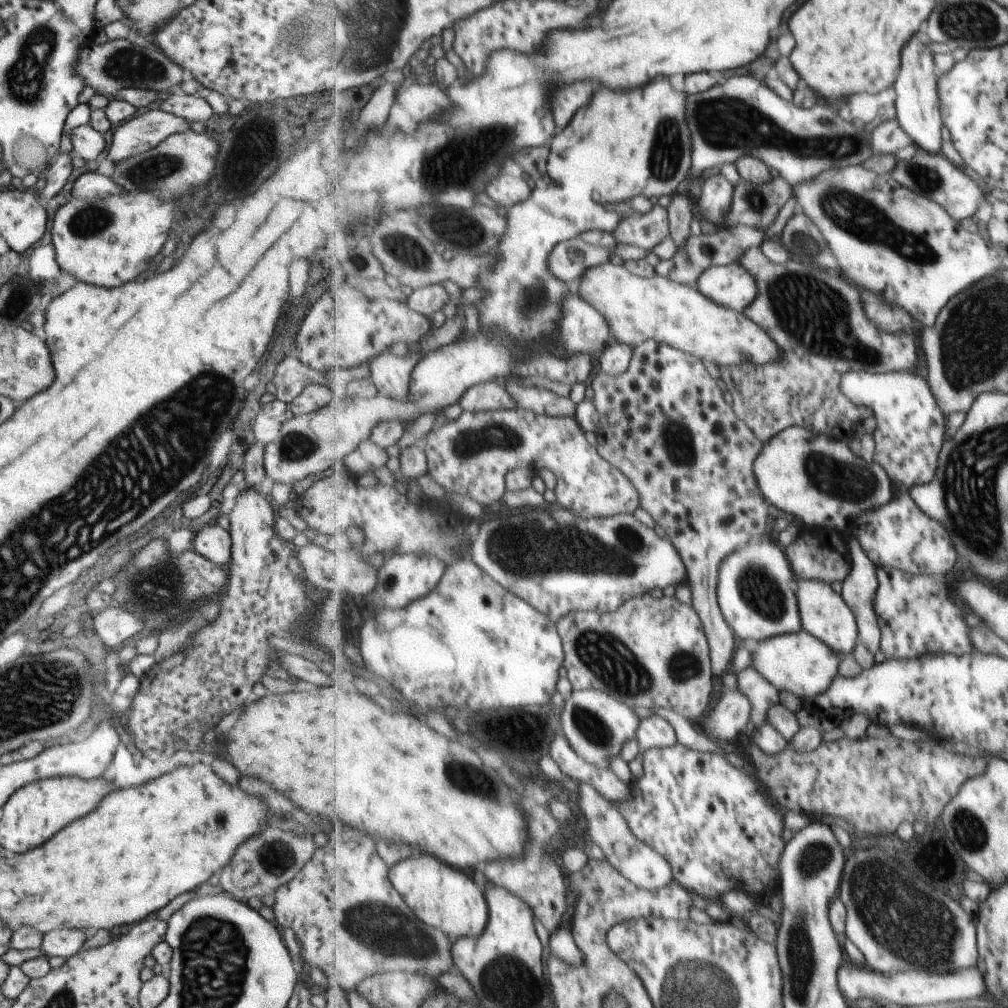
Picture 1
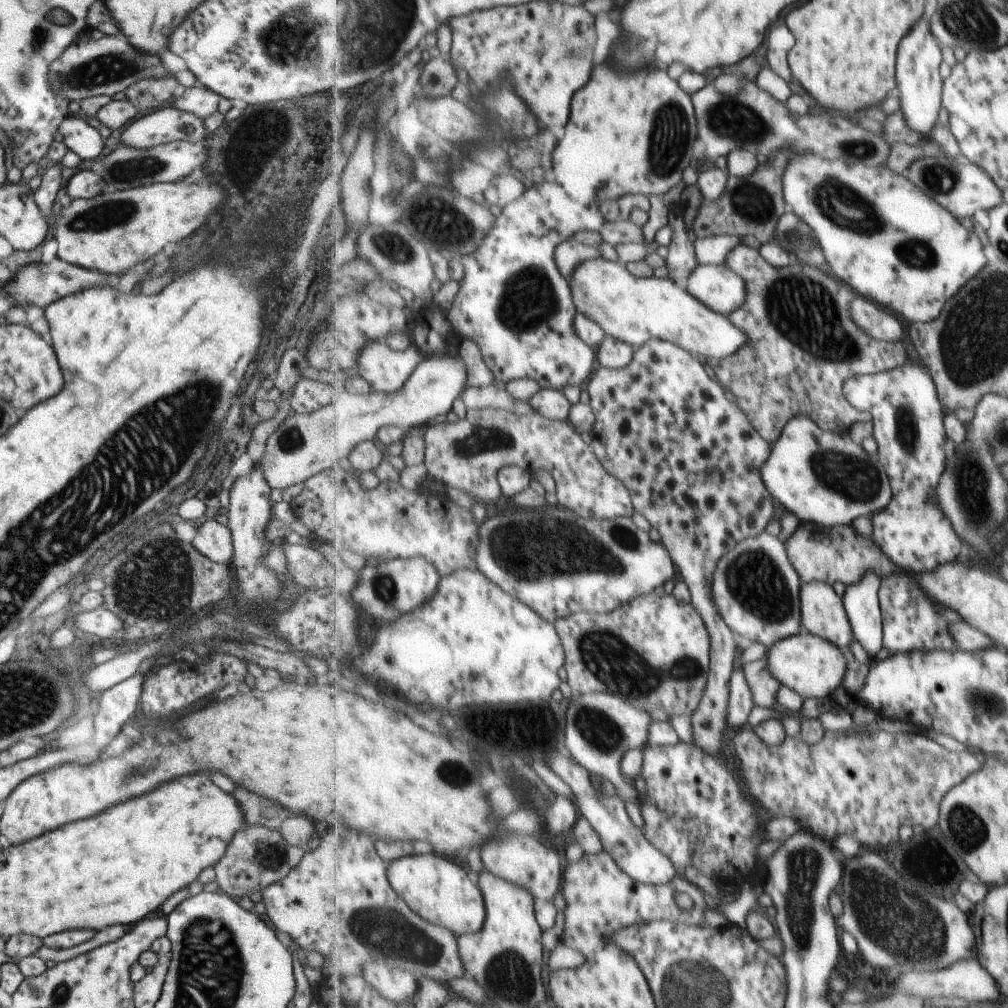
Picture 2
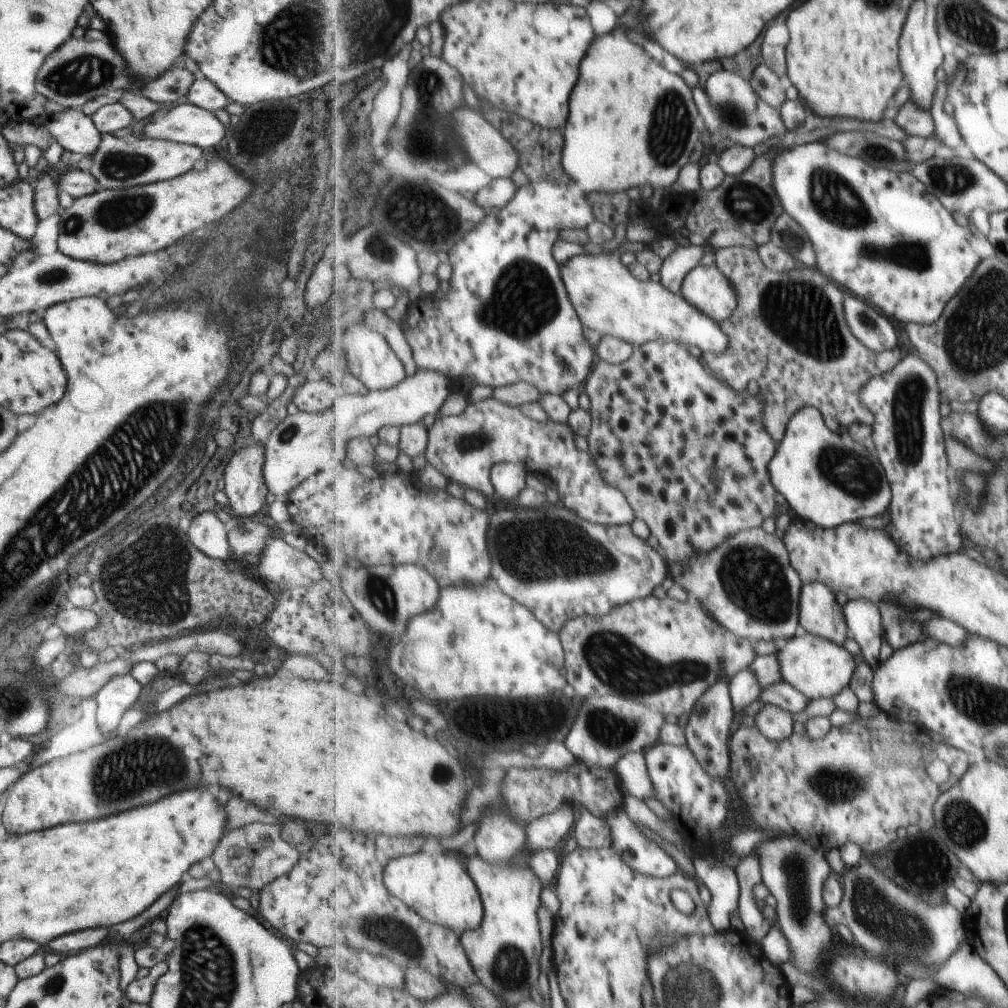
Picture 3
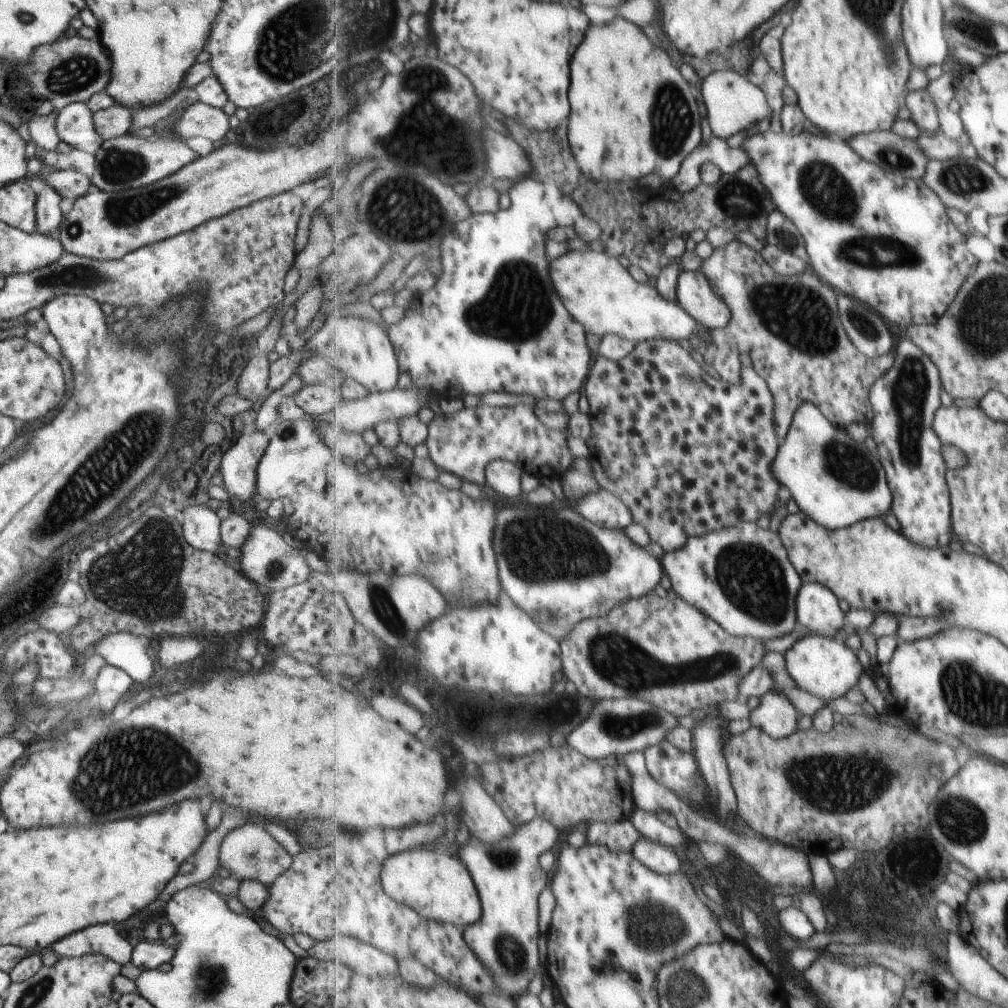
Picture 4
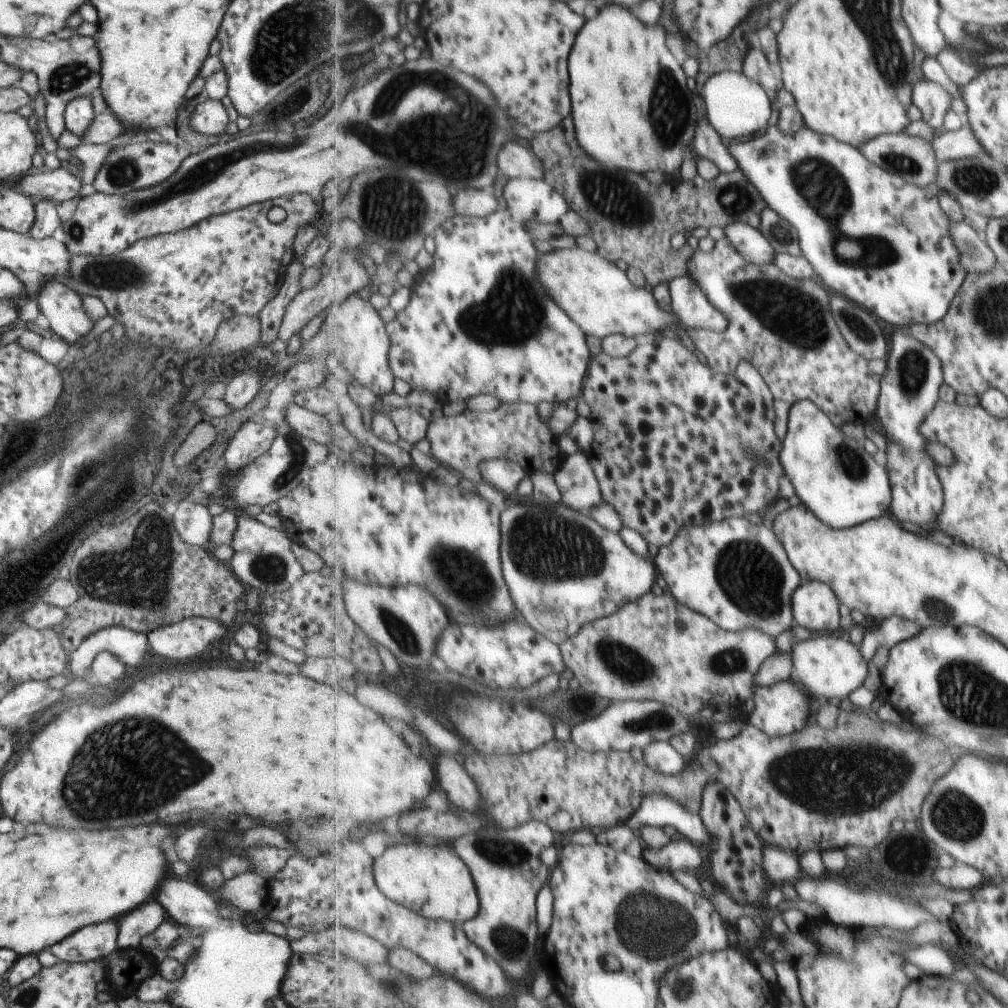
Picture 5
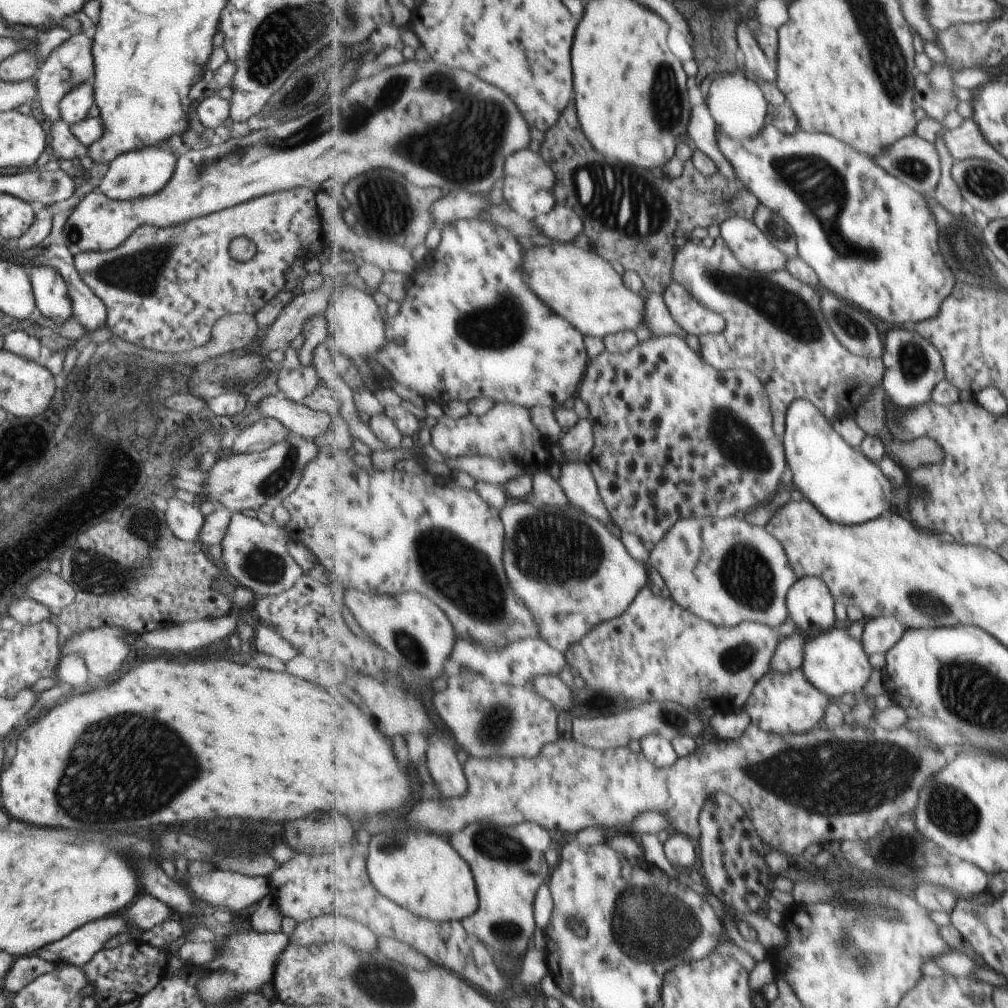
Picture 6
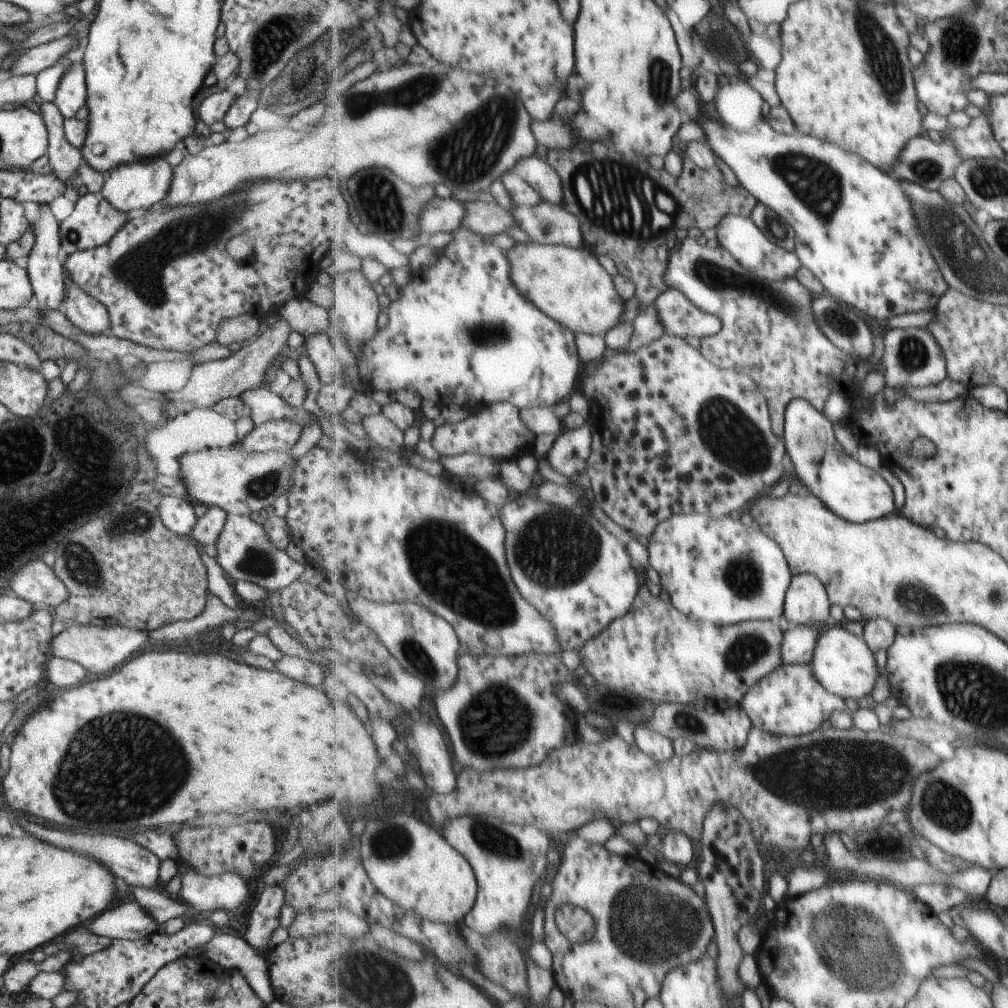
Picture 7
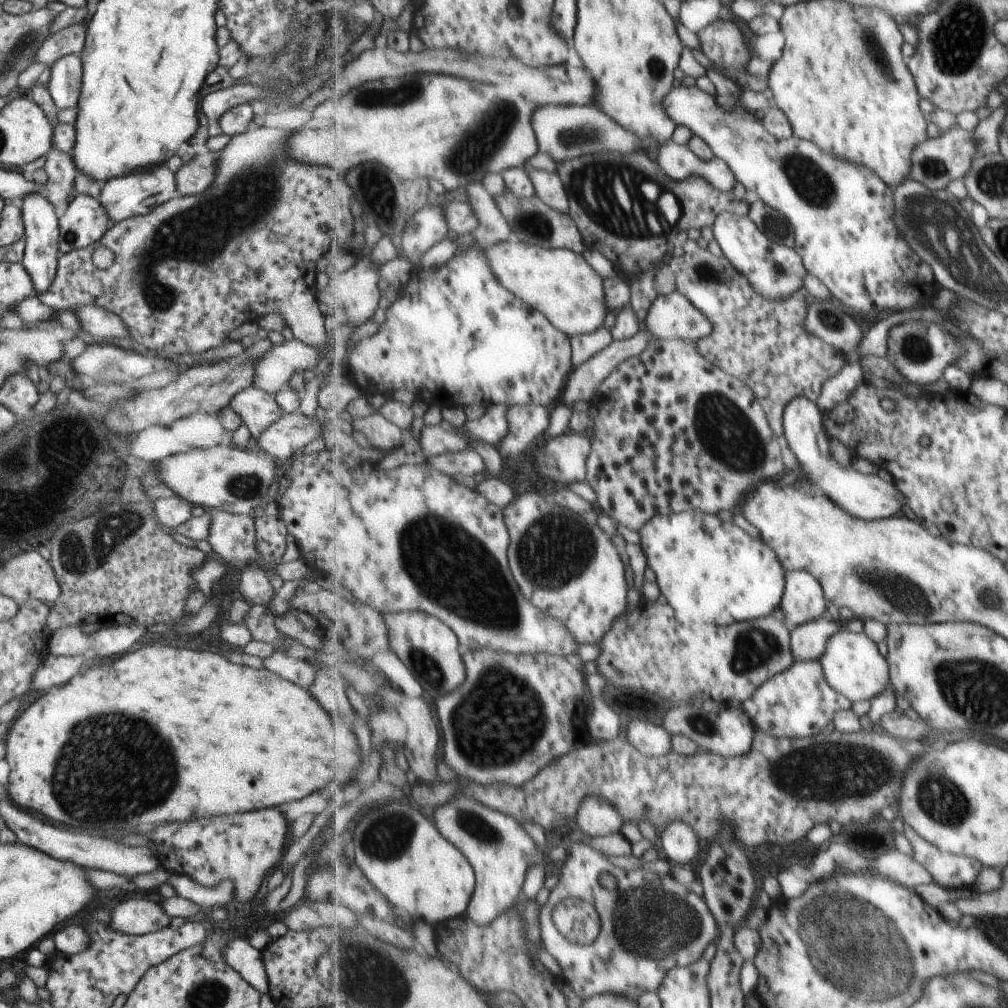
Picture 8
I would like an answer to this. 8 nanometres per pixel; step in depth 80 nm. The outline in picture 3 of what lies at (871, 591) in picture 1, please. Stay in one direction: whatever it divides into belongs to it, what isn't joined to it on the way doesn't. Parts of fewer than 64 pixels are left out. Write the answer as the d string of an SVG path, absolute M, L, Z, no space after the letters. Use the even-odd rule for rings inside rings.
M848 600L844 605L850 636L861 646L865 662L877 669L881 644L885 641L885 627L882 622L880 607L869 600Z

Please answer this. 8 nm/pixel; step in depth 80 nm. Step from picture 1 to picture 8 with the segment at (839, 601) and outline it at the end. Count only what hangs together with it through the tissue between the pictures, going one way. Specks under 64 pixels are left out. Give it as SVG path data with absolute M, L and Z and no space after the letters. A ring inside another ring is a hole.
M787 571L780 608L791 628L805 625L827 615L826 593L822 583L807 571Z

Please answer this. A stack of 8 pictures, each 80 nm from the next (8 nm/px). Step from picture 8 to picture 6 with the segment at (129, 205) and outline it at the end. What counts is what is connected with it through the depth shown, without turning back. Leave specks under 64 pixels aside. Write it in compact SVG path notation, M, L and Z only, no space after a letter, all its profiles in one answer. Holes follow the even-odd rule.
M143 146L143 148L137 148L137 150L123 152L102 167L103 173L97 191L106 198L117 201L151 196L167 184L167 180L173 174L175 162L174 154L163 146Z

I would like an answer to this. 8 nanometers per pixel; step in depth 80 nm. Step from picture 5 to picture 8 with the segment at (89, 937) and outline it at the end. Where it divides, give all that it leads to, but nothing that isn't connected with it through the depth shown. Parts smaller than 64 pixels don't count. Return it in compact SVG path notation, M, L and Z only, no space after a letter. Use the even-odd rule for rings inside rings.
M147 894L145 898L129 898L111 910L111 928L131 936L161 930L168 926L169 920L153 894Z

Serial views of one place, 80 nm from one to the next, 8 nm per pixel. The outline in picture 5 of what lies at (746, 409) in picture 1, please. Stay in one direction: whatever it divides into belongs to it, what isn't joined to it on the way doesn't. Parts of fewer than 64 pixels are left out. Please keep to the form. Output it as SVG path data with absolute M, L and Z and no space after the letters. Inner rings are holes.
M726 236L718 240L710 252L701 252L697 249L689 264L691 264L689 266L691 278L695 278L695 282L700 282L703 290L707 292L707 298L727 316L730 325L727 326L727 330L719 333L689 328L686 330L687 336L715 372L731 376L738 372L738 367L744 361L750 361L757 368L774 395L775 429L779 439L785 441L790 426L790 412L799 401L805 399L815 402L815 405L824 414L829 415L839 428L844 422L855 424L873 422L878 414L881 382L890 364L884 359L868 361L853 351L845 340L839 324L835 324L835 316L831 310L831 296L823 288L820 280L793 279L776 265L751 264Z

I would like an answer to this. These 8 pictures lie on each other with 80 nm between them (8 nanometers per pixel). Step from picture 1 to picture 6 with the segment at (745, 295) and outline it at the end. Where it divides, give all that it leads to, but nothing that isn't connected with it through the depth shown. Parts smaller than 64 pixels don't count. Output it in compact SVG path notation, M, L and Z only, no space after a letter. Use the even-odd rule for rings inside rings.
M673 281L664 296L673 320L687 335L699 337L703 334L722 334L726 330L726 319L697 302L697 298L687 290L685 284Z

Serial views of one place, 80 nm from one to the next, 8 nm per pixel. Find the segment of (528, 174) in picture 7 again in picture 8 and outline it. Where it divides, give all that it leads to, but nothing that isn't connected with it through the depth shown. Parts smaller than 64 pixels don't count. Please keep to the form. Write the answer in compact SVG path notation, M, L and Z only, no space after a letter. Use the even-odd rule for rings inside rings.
M530 168L529 178L535 186L536 195L551 208L570 213L570 202L567 190L561 178L555 172L546 172Z

